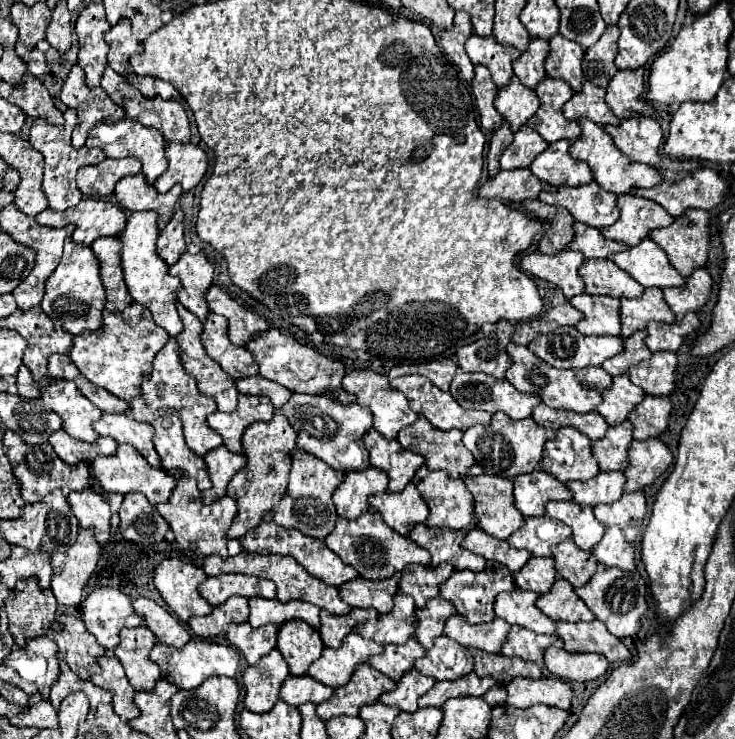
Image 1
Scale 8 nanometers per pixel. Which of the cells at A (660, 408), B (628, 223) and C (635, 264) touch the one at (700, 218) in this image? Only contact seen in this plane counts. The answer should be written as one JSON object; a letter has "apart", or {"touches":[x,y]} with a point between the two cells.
{"A":"apart","B":{"touches":[661,228]},"C":{"touches":[667,257]}}

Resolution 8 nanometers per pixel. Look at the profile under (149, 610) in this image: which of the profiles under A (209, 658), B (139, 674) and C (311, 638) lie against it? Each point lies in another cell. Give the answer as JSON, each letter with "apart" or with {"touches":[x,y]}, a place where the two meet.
{"A":{"touches":[175,646]},"B":{"touches":[152,632]},"C":"apart"}

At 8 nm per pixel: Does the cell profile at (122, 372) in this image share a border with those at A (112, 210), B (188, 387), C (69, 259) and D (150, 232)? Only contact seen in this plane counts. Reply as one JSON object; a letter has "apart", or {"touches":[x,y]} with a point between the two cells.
{"A":{"touches":[104,236]},"B":{"touches":[150,373]},"C":{"touches":[104,290]},"D":{"touches":[134,298]}}

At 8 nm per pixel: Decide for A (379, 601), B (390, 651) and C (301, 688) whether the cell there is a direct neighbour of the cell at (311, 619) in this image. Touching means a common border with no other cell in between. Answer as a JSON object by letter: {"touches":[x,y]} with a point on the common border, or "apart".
{"A":"apart","B":"apart","C":"apart"}

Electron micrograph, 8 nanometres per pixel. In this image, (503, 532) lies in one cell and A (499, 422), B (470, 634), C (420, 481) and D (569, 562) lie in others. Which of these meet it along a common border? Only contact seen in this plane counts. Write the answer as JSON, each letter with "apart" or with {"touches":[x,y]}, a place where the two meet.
{"A":{"touches":[498,476]},"B":"apart","C":{"touches":[472,496]},"D":"apart"}

